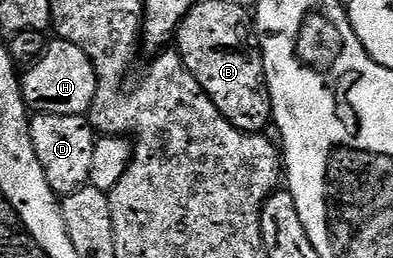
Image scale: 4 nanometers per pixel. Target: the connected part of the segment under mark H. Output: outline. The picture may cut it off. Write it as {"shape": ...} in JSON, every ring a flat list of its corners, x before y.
{"shape":[[53,39,46,44,44,55,24,70,20,83,21,98,34,114,79,117,88,114,95,99,97,76,91,59,87,59,87,55,83,55,83,51,75,47,75,43]]}

